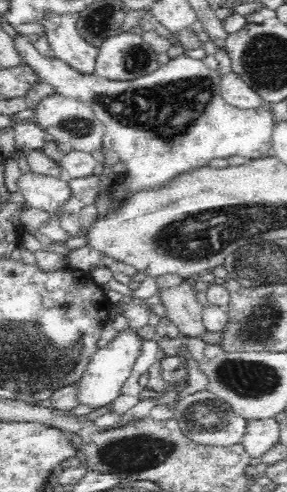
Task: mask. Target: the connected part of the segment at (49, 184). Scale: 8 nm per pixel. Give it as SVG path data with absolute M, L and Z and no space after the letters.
M34 172L22 173L18 179L18 192L26 196L28 205L44 211L56 211L69 198L71 189L65 176L50 177Z

